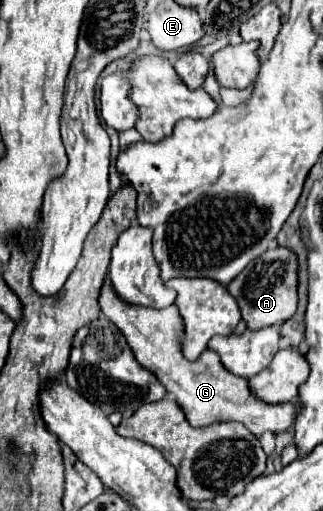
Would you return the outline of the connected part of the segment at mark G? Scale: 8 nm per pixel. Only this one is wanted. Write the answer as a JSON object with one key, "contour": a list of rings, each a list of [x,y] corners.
{"contour":[[[110,280],[104,282],[102,294],[100,294],[100,308],[102,312],[122,330],[128,344],[134,350],[136,360],[146,366],[148,370],[154,370],[158,378],[162,378],[166,390],[176,396],[176,402],[182,406],[188,422],[196,428],[214,424],[214,422],[242,422],[254,436],[262,436],[264,432],[284,432],[288,430],[298,412],[300,404],[266,404],[258,400],[248,384],[248,378],[234,378],[230,374],[218,354],[212,350],[206,350],[196,362],[190,362],[182,356],[182,316],[178,314],[176,306],[168,306],[164,310],[154,308],[138,308],[138,306],[126,306],[126,302],[118,302],[114,298],[114,290],[110,290]]]}

